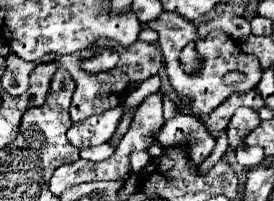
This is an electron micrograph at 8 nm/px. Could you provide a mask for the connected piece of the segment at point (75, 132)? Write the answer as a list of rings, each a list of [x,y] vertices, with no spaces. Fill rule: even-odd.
[[[122,105],[112,111],[104,111],[100,115],[92,115],[76,125],[72,125],[68,129],[68,141],[78,147],[78,149],[84,149],[84,147],[94,147],[94,145],[102,145],[106,143],[114,129],[118,127],[120,119],[122,119]]]

